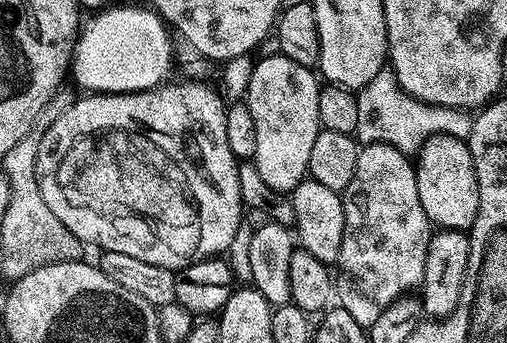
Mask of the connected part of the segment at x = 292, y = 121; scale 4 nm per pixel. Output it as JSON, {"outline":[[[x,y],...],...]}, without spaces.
{"outline":[[[273,53],[255,60],[246,96],[258,144],[254,149],[254,164],[274,192],[291,193],[308,175],[310,152],[322,130],[318,117],[321,86],[315,70],[290,61],[285,55]]]}

